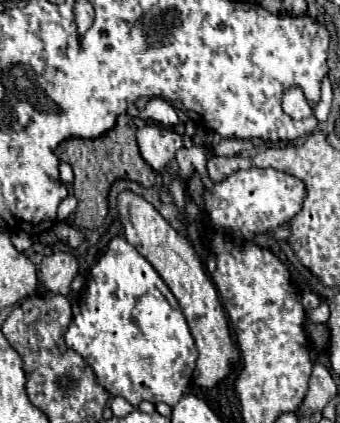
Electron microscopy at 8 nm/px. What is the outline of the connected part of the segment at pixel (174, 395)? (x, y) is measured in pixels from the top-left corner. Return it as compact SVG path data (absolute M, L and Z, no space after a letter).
M115 237L109 243L107 253L91 267L87 293L79 305L79 315L75 315L69 323L65 343L85 357L85 361L93 367L97 381L111 395L127 399L133 407L137 407L141 401L167 403L173 407L183 397L199 355L177 299L151 263L123 237Z

